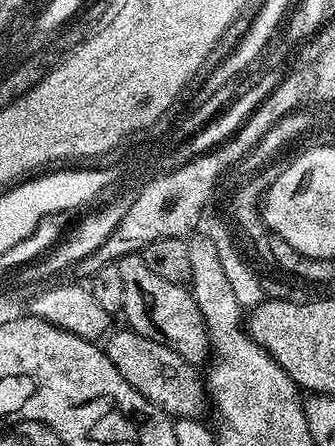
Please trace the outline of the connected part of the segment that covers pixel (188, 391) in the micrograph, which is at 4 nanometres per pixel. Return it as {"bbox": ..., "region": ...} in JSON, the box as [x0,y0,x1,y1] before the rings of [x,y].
{"bbox":[105,326,209,418],"region":[[[123,326],[123,329],[112,331],[105,340],[105,351],[109,362],[113,362],[113,366],[117,366],[117,374],[121,374],[121,378],[125,378],[125,382],[129,382],[129,386],[133,386],[133,390],[137,390],[137,394],[144,396],[150,404],[157,405],[162,412],[167,413],[172,418],[181,416],[202,417],[203,411],[209,408],[209,393],[204,377],[201,375],[200,369],[196,365],[189,363],[185,358],[181,358],[181,354],[177,354],[169,346],[165,346],[161,342],[153,342],[149,338],[145,338],[139,332],[131,331],[130,327]]]}

